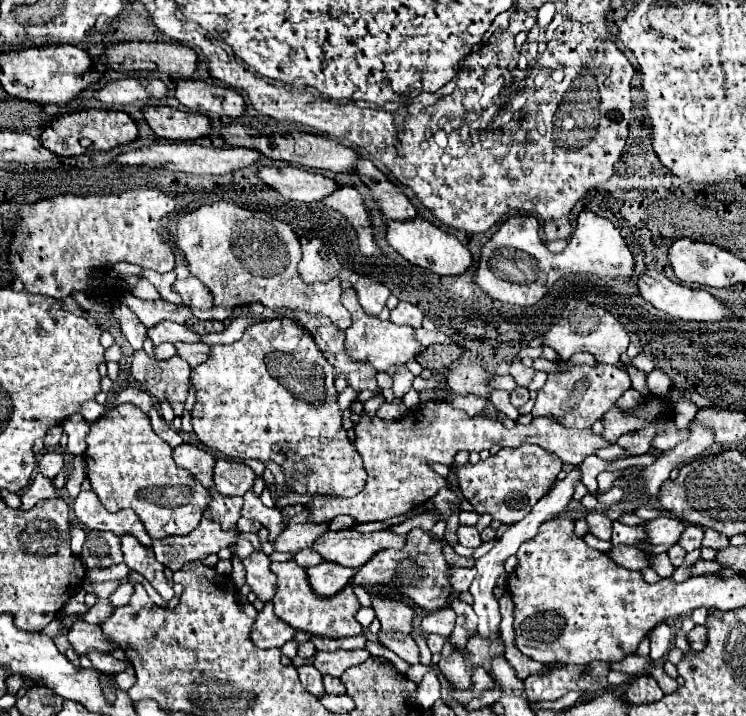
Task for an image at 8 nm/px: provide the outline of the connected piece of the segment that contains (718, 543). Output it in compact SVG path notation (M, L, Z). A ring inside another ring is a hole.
M704 526L704 546L714 548L714 550L720 550L720 548L728 546L728 538L726 538L724 534L720 534L720 532L716 532L716 530L708 530L708 528Z

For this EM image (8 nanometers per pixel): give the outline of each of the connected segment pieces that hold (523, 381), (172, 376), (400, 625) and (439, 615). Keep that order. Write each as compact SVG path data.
M516 360L516 362L512 362L512 366L510 366L510 374L514 376L514 380L516 380L518 386L528 386L528 384L532 382L536 370L534 370L534 368L528 368L528 366L524 366L520 360Z
M144 350L134 352L132 376L142 382L142 386L156 396L156 400L168 398L176 416L182 416L186 394L190 386L190 366L180 358L172 356L168 360L154 360Z
M372 594L372 608L376 612L376 618L380 618L380 632L412 632L414 610L408 604Z
M442 608L436 612L430 612L422 618L422 632L424 634L440 634L440 636L450 636L452 628L454 628L454 620L456 614L452 612L452 608Z

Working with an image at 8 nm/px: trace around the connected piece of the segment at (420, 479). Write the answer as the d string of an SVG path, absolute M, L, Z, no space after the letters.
M428 400L410 408L410 412L398 420L382 420L378 416L360 414L360 422L354 428L355 443L360 447L364 468L368 472L366 486L360 494L352 498L324 496L314 494L310 502L304 504L304 512L314 522L330 522L340 514L348 514L358 522L384 522L392 516L406 514L420 504L428 502L440 488L446 486L446 480L432 470L430 462L452 464L456 452L460 450L490 450L494 444L498 446L522 446L522 444L538 444L544 450L556 454L566 464L582 464L582 460L596 450L610 446L604 442L602 434L594 434L592 430L574 430L560 426L554 418L534 418L528 426L514 424L514 428L506 428L496 418L488 418L488 414L480 414L480 418L468 418L464 410L456 410L448 400Z

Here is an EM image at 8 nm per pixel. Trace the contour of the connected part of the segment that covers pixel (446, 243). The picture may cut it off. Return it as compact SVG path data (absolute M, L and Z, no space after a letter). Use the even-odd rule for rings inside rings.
M414 218L408 222L388 220L386 238L388 238L390 246L396 252L400 252L408 262L412 262L420 268L426 268L434 274L440 274L440 276L460 276L474 264L472 252L466 246L462 246L462 242L456 236L440 230L438 226L434 226L432 222L428 222L424 218Z

